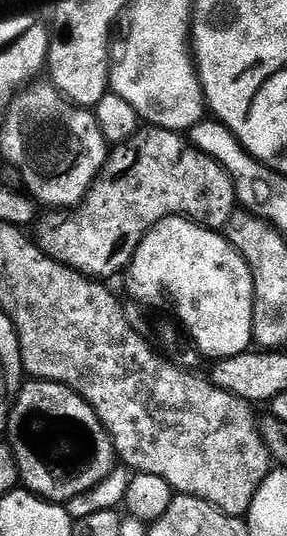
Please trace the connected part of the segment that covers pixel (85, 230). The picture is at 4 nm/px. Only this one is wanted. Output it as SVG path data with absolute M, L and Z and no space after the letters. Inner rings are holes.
M143 128L128 142L118 143L108 153L107 163L95 178L87 195L78 206L51 208L34 223L34 241L47 257L96 280L122 275L130 266L141 240L161 220L188 218L206 230L222 231L236 213L235 185L227 169L205 152L201 152L182 133L158 128Z

